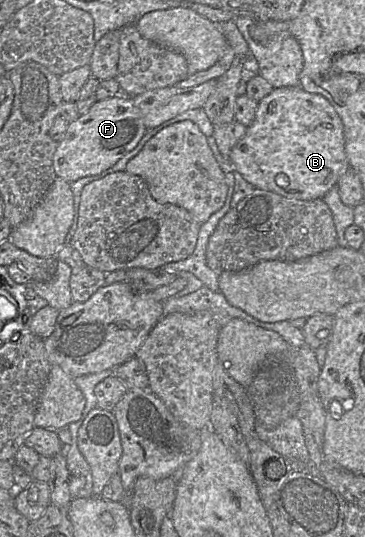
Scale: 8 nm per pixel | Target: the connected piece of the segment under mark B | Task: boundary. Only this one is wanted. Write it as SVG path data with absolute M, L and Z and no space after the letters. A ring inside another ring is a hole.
M300 85L274 88L258 103L255 119L229 158L234 170L256 189L274 192L288 199L321 199L349 169L345 152L344 125L332 104L322 95L305 91Z

